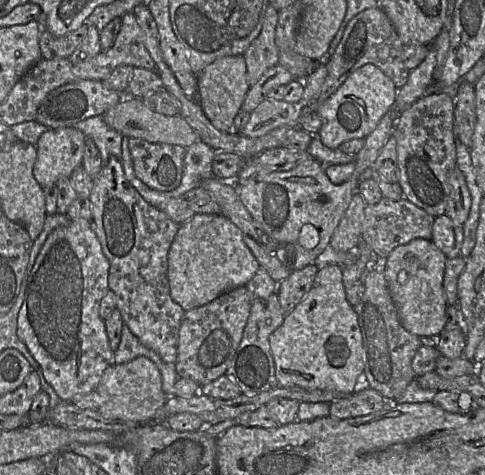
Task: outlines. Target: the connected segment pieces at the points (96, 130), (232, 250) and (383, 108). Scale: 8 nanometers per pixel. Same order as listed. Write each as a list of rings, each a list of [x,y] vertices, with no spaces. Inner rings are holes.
[[[102,116],[87,118],[76,123],[74,127],[94,141],[100,151],[104,164],[108,162],[110,157],[116,157],[122,162],[123,135],[110,128]]]
[[[196,214],[180,228],[168,254],[172,299],[185,311],[206,305],[220,295],[246,286],[260,264],[247,247],[242,231],[222,214]]]
[[[373,64],[363,65],[318,106],[316,113],[321,118],[322,125],[316,136],[330,149],[337,149],[348,140],[365,139],[375,130],[381,118],[393,108],[397,90],[393,81],[380,68]]]

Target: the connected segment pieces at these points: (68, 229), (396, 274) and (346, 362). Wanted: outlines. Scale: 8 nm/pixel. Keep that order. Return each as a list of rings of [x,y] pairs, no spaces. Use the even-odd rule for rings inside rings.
[[[81,219],[54,229],[42,245],[31,270],[26,271],[24,300],[17,318],[17,336],[38,362],[44,378],[61,401],[70,402],[75,395],[95,391],[104,371],[115,364],[105,322],[99,315],[101,300],[110,290],[109,269],[110,262],[91,222]]]
[[[417,238],[396,247],[382,261],[382,272],[405,330],[419,337],[439,335],[447,323],[443,276],[447,257],[431,241]]]
[[[335,264],[319,267],[308,293],[269,336],[278,386],[336,390],[344,394],[355,391],[357,379],[364,372],[365,353],[357,314],[346,299],[342,276],[342,268]]]

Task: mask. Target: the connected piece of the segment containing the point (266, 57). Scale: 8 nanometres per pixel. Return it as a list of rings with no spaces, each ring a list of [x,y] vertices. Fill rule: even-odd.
[[[269,5],[260,34],[244,53],[250,87],[255,85],[268,69],[279,64],[279,49],[275,40],[278,19],[279,11]]]

